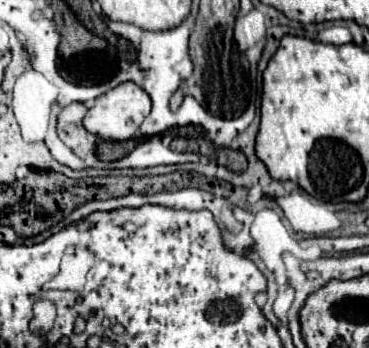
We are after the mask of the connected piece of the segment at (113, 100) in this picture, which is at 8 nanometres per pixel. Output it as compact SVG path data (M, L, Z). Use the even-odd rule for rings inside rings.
M125 81L119 87L115 87L113 91L107 91L105 95L95 99L95 105L87 111L83 125L89 133L99 135L101 139L111 139L111 141L125 141L135 137L135 133L139 131L143 119L149 115L151 111L151 99L149 95L133 81Z

